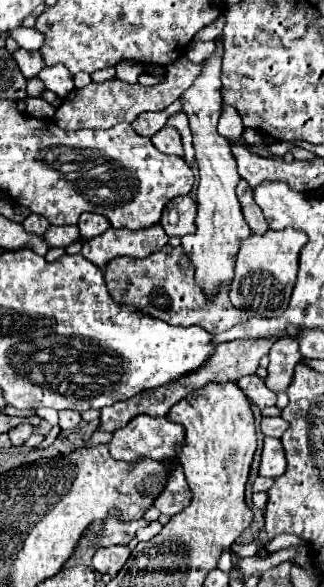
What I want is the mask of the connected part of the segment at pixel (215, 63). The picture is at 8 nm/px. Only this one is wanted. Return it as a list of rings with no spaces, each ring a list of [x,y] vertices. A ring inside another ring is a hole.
[[[221,38],[215,40],[215,52],[205,58],[199,78],[181,94],[183,108],[181,112],[189,118],[189,128],[193,134],[193,148],[195,160],[199,166],[199,188],[197,188],[197,220],[195,220],[195,234],[183,236],[181,244],[195,266],[195,280],[203,286],[205,294],[211,298],[217,292],[217,286],[229,282],[233,278],[235,268],[235,254],[239,250],[241,238],[251,236],[251,230],[241,214],[239,200],[235,196],[235,186],[239,184],[237,164],[231,154],[229,140],[225,140],[217,132],[217,122],[221,116],[221,58],[223,58],[223,44]]]

